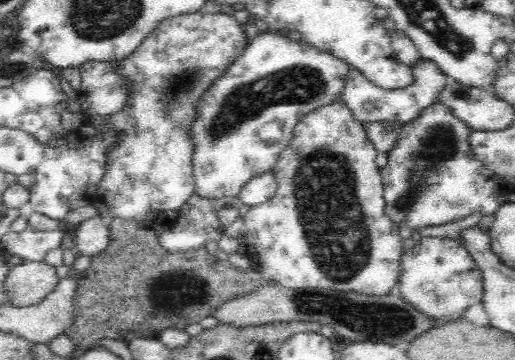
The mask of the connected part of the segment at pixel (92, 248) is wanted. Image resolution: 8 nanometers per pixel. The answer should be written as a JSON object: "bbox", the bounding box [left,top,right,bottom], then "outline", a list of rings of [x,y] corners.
{"bbox":[75,216,111,256],"outline":[[[100,216],[82,222],[75,233],[76,252],[79,255],[96,256],[110,246],[111,233]]]}

